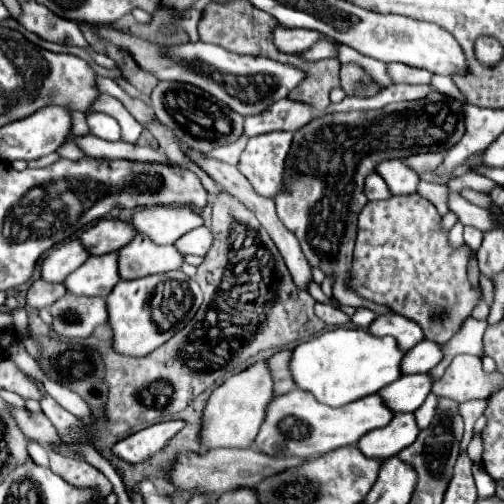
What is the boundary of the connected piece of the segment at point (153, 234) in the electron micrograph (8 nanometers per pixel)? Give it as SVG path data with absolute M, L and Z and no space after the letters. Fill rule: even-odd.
M157 205L157 207L145 207L135 211L129 225L137 233L149 235L153 243L171 245L175 243L183 233L201 227L203 219L199 213L187 209L187 207L169 207L169 205Z

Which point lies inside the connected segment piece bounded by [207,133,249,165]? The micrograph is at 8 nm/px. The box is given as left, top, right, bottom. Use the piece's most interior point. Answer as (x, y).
(230, 154)

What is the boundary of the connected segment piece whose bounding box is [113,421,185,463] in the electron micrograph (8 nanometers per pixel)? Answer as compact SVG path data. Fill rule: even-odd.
M165 421L151 425L113 447L113 455L125 463L141 463L161 451L171 437L175 437L185 427L183 421Z

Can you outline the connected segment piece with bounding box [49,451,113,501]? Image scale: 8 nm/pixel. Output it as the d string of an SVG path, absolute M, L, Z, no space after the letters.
M49 451L49 459L51 459L51 469L57 475L61 475L73 487L89 487L89 489L97 491L99 501L105 499L113 491L109 479L93 465L79 461L79 459L63 457L63 455L53 453L53 451Z

